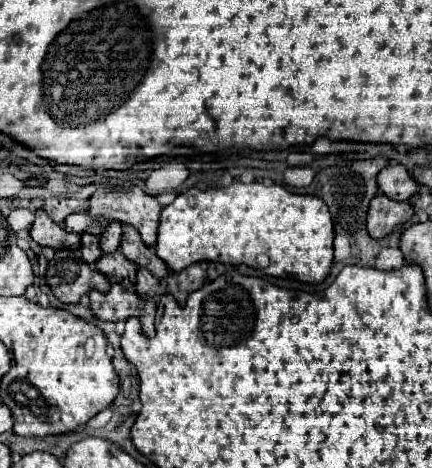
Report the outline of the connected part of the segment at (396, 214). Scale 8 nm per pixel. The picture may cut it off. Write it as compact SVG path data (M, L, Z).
M377 194L369 206L367 230L373 238L383 238L391 234L395 226L407 222L411 216L413 206L409 202L397 202L385 194Z

